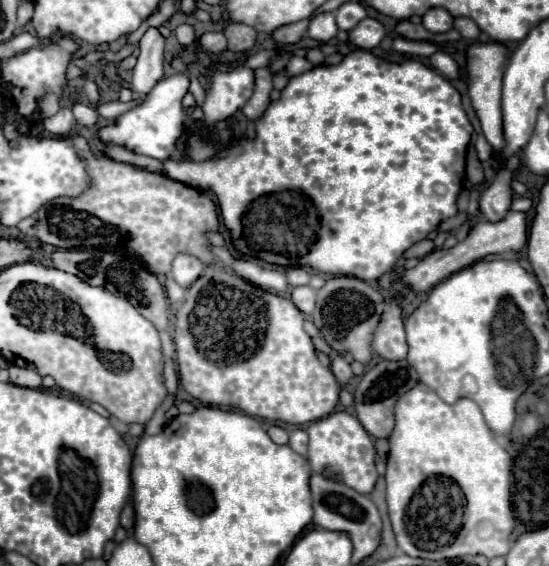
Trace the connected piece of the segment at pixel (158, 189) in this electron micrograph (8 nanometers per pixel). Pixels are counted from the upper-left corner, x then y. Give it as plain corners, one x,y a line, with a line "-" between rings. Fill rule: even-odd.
74,135
74,145
88,161
90,187
76,199
54,199
38,211
36,237
58,249
82,247
126,247
138,253
152,273
168,273
172,259
178,253
196,255
210,265
214,255
208,251
204,231
216,231
218,209
206,193
200,193
184,183
170,181
162,173
150,173
128,163
92,157
84,137

